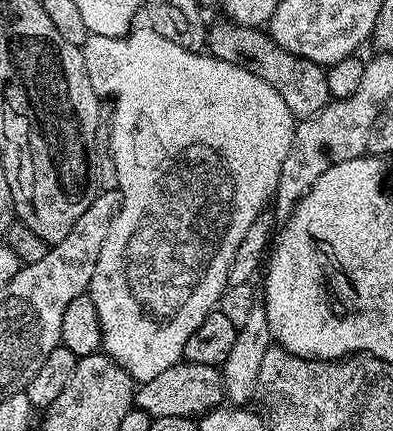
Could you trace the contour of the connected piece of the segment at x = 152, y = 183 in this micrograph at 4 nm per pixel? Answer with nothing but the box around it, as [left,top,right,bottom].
[81,25,296,384]

